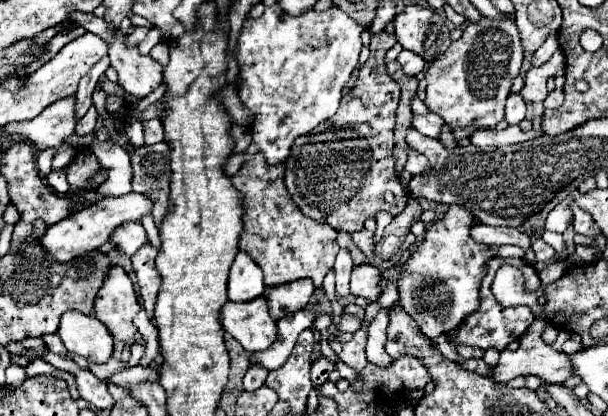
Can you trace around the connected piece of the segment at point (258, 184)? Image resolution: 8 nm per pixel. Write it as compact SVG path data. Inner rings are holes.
M257 152L231 178L237 190L243 192L245 200L245 228L239 248L249 254L253 262L257 262L257 266L263 270L265 286L279 286L293 280L311 278L315 288L321 288L325 274L333 268L335 256L339 252L337 232L331 226L313 222L301 210L297 210L295 202L285 190L283 170L283 164L269 166L265 156Z

